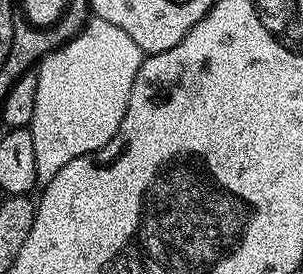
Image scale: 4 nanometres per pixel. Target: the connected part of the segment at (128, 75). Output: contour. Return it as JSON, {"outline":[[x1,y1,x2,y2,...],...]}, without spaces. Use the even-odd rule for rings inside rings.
{"outline":[[94,16,71,42,53,50,38,63,36,112,32,112,28,129,36,151,36,180,39,187,45,188,52,176,56,176,60,168,64,168,64,164,72,164,72,160,85,154,94,155,97,150,104,148,104,144,108,144,108,140,116,136,120,120,124,120,126,115,128,100,132,96,132,84,136,80,136,72,140,72,143,57,142,50,136,40,128,36,128,32,116,28,116,24,108,24,108,20]]}

